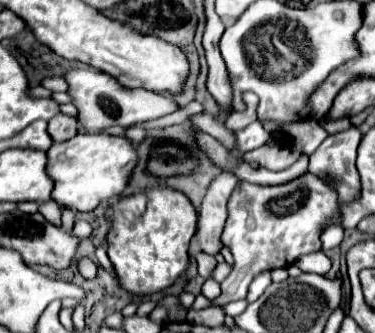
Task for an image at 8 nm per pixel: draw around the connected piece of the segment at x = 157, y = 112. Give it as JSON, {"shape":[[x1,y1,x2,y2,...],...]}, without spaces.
{"shape":[[93,68,71,70,65,74,65,80,69,84,67,94,73,98,73,106,77,108,79,124,87,132,103,132,111,126,133,126,133,124,155,120,179,110,175,100,169,96,163,96,157,92,145,92,145,90,127,90,111,76,97,72]]}

